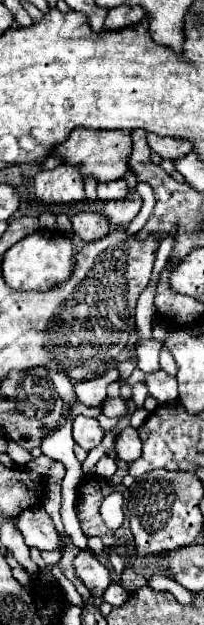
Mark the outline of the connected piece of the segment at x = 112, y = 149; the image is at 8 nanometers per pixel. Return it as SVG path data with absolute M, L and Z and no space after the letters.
M75 129L67 141L63 141L61 145L57 145L53 149L53 157L61 157L63 163L75 165L83 179L93 177L97 183L107 183L107 181L115 181L121 179L127 171L125 159L129 157L129 149L131 149L131 135L127 131L105 131L105 133L93 133L89 129Z

